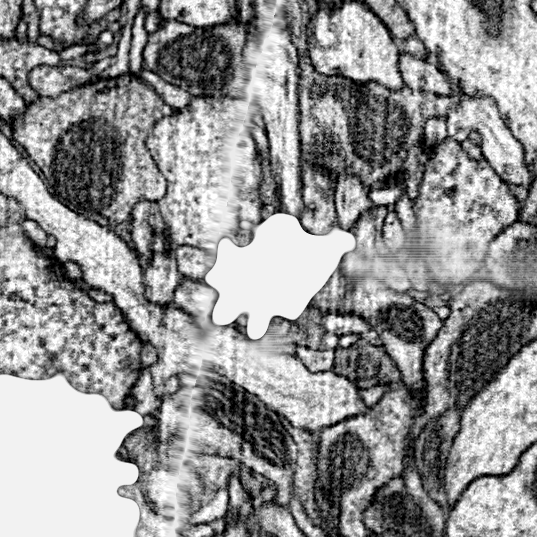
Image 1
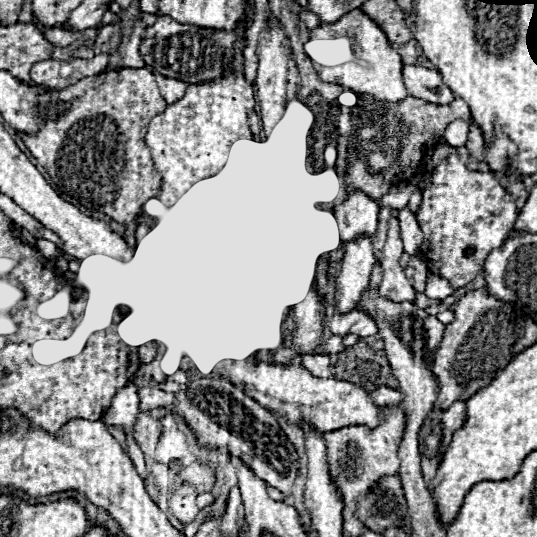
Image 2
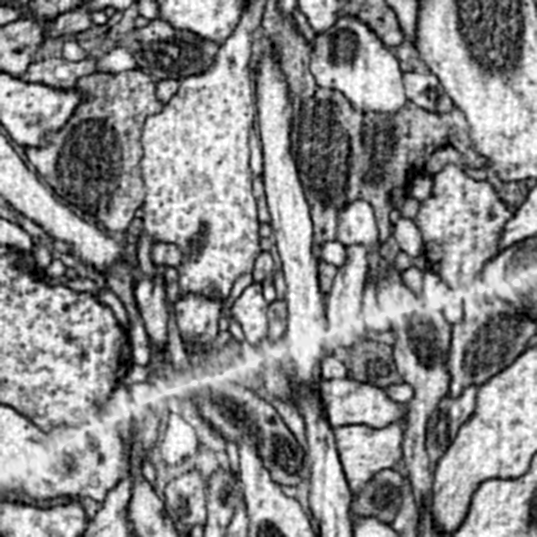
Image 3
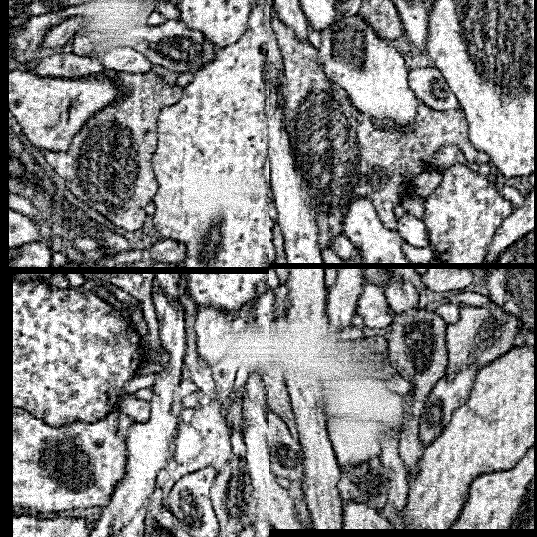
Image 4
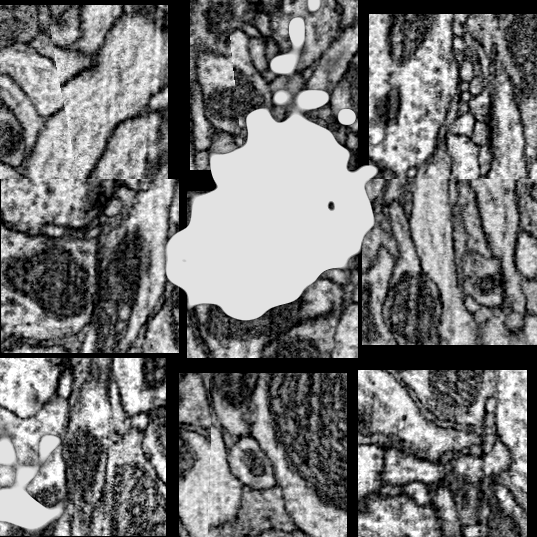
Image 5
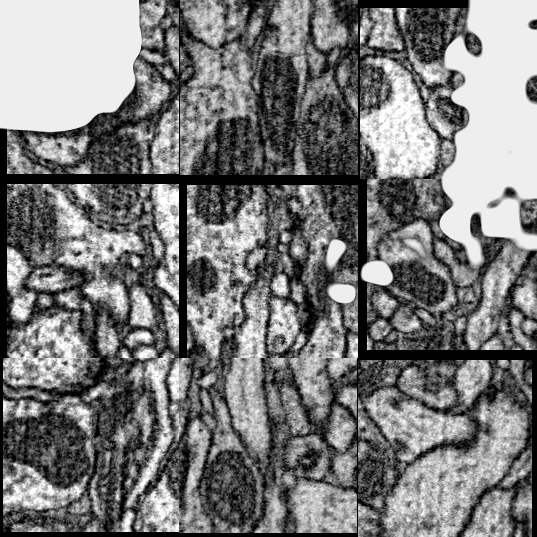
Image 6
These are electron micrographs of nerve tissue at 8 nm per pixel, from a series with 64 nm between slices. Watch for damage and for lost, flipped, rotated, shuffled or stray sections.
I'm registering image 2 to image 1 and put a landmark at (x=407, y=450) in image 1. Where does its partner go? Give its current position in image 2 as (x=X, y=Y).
(x=406, y=455)

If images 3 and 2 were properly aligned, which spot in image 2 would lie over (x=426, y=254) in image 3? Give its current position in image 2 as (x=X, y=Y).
(x=431, y=252)

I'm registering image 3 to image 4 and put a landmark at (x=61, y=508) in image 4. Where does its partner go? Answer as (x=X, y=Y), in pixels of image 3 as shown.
(x=54, y=501)

